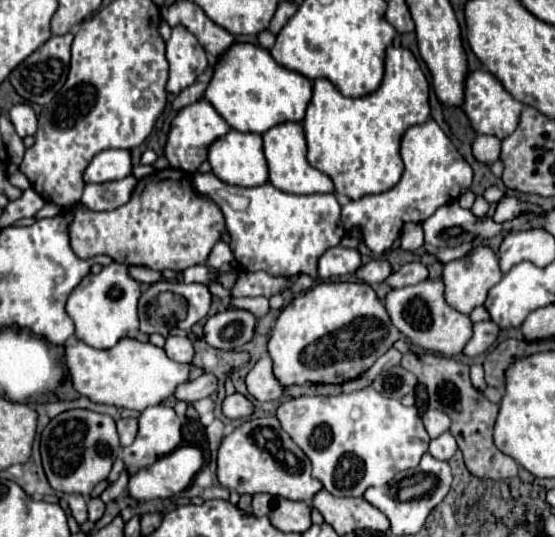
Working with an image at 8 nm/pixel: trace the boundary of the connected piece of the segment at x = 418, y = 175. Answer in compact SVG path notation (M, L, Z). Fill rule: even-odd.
M434 119L422 125L412 125L402 137L400 153L404 161L404 173L392 189L378 195L364 195L362 199L348 201L342 207L342 223L346 231L356 225L362 227L366 247L378 255L392 247L408 217L416 219L416 223L422 223L438 207L456 201L472 183L472 167L458 153L458 149Z

